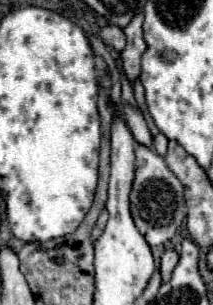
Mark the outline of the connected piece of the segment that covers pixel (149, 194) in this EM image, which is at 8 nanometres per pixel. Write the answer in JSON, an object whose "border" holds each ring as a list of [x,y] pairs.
{"border":[[[139,144],[135,148],[135,182],[131,190],[131,216],[135,220],[135,226],[145,236],[147,244],[151,248],[167,244],[177,228],[181,226],[185,218],[185,200],[183,200],[183,186],[179,178],[167,168],[165,160],[153,152],[149,146]]]}

